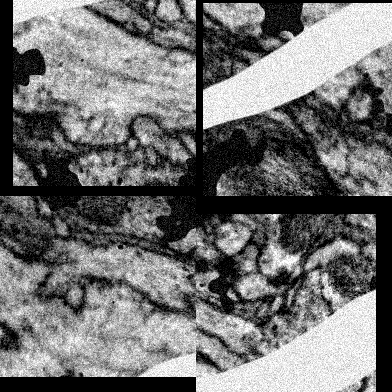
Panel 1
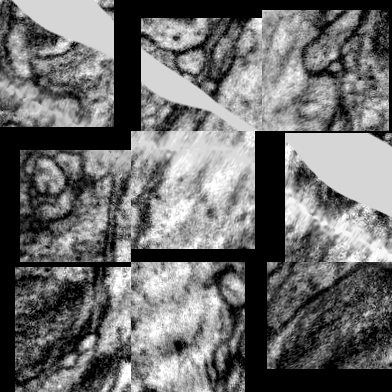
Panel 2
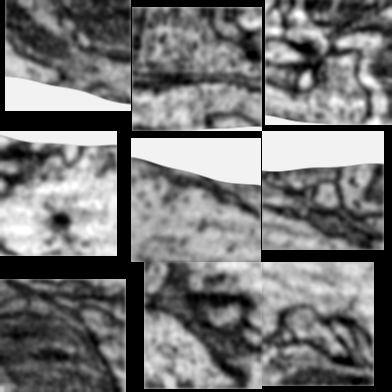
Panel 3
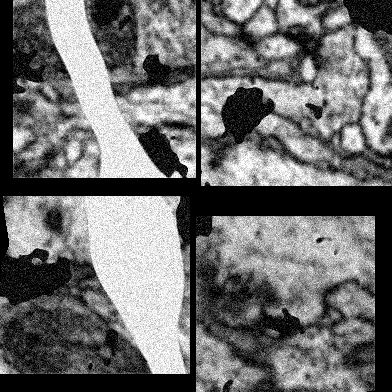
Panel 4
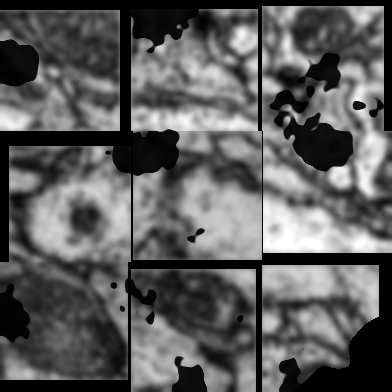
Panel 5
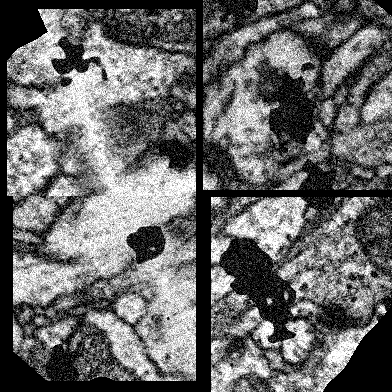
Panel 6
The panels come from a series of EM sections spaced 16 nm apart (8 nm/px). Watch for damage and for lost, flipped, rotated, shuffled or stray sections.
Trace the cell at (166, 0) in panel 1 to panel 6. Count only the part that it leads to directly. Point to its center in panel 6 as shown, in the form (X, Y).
(130, 308)

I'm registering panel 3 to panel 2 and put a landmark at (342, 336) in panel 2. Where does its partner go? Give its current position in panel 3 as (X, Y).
(49, 361)

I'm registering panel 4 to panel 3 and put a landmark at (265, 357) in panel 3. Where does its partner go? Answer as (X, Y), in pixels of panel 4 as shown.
(317, 341)

